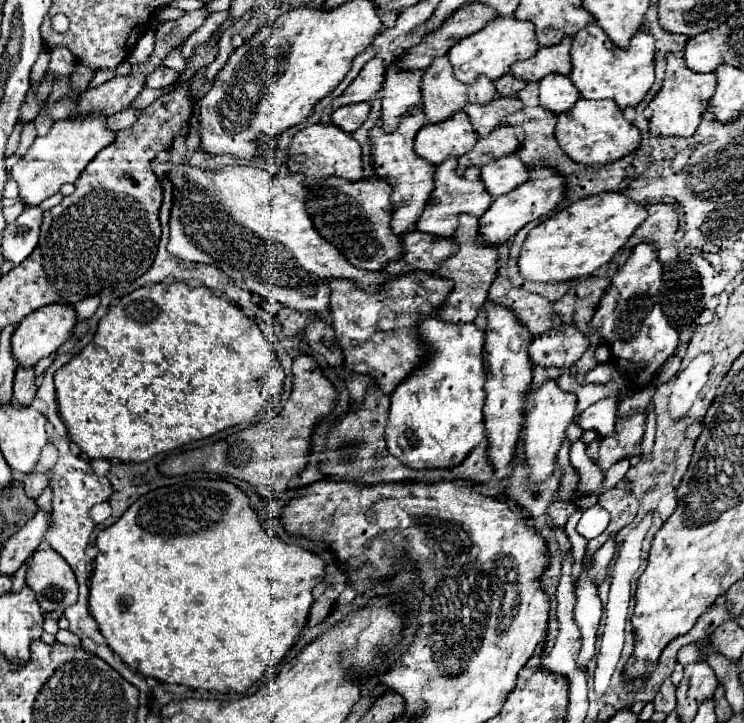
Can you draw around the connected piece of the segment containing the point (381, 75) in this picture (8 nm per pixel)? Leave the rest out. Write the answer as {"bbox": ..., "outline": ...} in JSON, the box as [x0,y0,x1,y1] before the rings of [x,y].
{"bbox":[333,57,385,105],"outline":[[[373,57],[371,61],[365,63],[361,73],[343,91],[343,95],[337,97],[337,101],[333,105],[349,105],[349,103],[369,101],[383,87],[383,79],[385,79],[385,65],[379,57]]]}

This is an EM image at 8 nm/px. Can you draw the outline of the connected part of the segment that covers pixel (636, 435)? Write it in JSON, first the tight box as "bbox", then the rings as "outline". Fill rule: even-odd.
{"bbox":[597,413,647,471],"outline":[[[635,413],[633,417],[617,419],[617,435],[601,439],[597,465],[603,471],[607,471],[613,463],[617,463],[623,457],[641,455],[639,443],[645,431],[645,419],[647,419],[647,413]]]}

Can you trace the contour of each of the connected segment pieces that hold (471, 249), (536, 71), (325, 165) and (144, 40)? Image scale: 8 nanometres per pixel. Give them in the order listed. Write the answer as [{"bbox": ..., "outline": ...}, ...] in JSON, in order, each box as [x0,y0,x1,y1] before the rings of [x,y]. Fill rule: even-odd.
[{"bbox":[437,213,499,323],"outline":[[[461,213],[459,217],[459,227],[453,235],[453,241],[457,241],[459,245],[459,251],[445,259],[445,263],[437,269],[437,275],[439,277],[447,277],[455,283],[453,291],[447,295],[447,299],[443,301],[443,305],[439,307],[439,317],[443,321],[451,321],[451,323],[467,323],[467,321],[473,321],[479,313],[479,307],[483,301],[487,301],[487,291],[489,291],[489,285],[499,269],[499,257],[497,257],[497,251],[495,247],[489,247],[485,243],[481,243],[481,237],[479,237],[479,219],[473,217],[473,215],[467,215],[467,213]]]},{"bbox":[511,37,571,81],"outline":[[[563,37],[559,45],[539,47],[539,51],[529,61],[517,61],[511,65],[511,73],[525,81],[541,81],[547,73],[563,73],[571,71],[571,39]]]},{"bbox":[287,123,363,181],"outline":[[[317,123],[297,131],[291,137],[291,145],[287,147],[287,167],[291,173],[305,173],[313,177],[329,177],[339,175],[349,181],[357,181],[363,177],[363,163],[361,163],[361,147],[359,143],[345,131],[341,131],[333,123]]]},{"bbox":[127,29,155,65],"outline":[[[151,29],[141,35],[141,39],[137,41],[135,49],[131,51],[131,55],[129,55],[129,59],[127,59],[127,61],[131,61],[131,65],[141,63],[141,61],[147,61],[147,59],[151,57],[151,53],[153,53],[153,35],[155,35],[155,33],[153,33]]]}]

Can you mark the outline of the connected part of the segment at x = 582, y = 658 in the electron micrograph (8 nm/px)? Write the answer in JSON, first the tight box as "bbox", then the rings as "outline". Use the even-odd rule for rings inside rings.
{"bbox":[573,557,603,671],"outline":[[[585,557],[583,559],[583,573],[581,573],[577,587],[575,587],[577,603],[573,609],[573,621],[581,633],[581,649],[579,649],[579,657],[577,657],[577,667],[581,671],[587,669],[587,665],[591,663],[591,659],[595,655],[597,629],[599,629],[601,609],[603,609],[603,605],[597,597],[597,587],[585,575],[585,569],[589,567],[589,563],[591,563],[591,557]]]}

